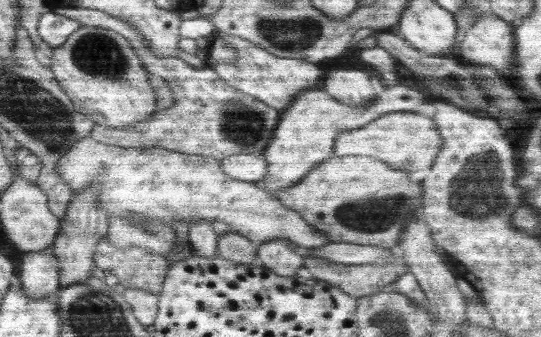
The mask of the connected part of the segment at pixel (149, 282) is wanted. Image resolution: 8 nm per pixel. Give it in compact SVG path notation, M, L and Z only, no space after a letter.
M107 235L101 237L99 240L98 254L93 255L96 266L103 272L110 272L118 278L118 282L122 284L125 289L130 290L147 290L155 296L159 296L163 288L164 278L167 269L171 263L165 257L149 253L143 248L115 248L109 244Z

